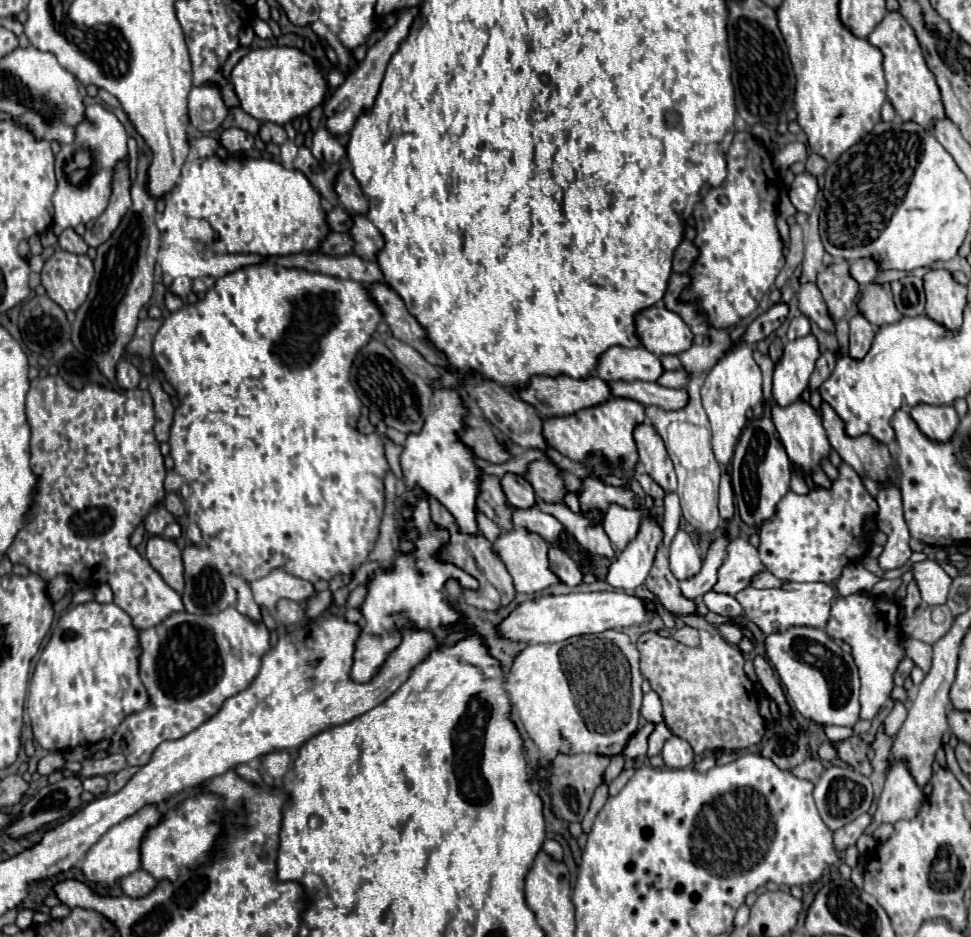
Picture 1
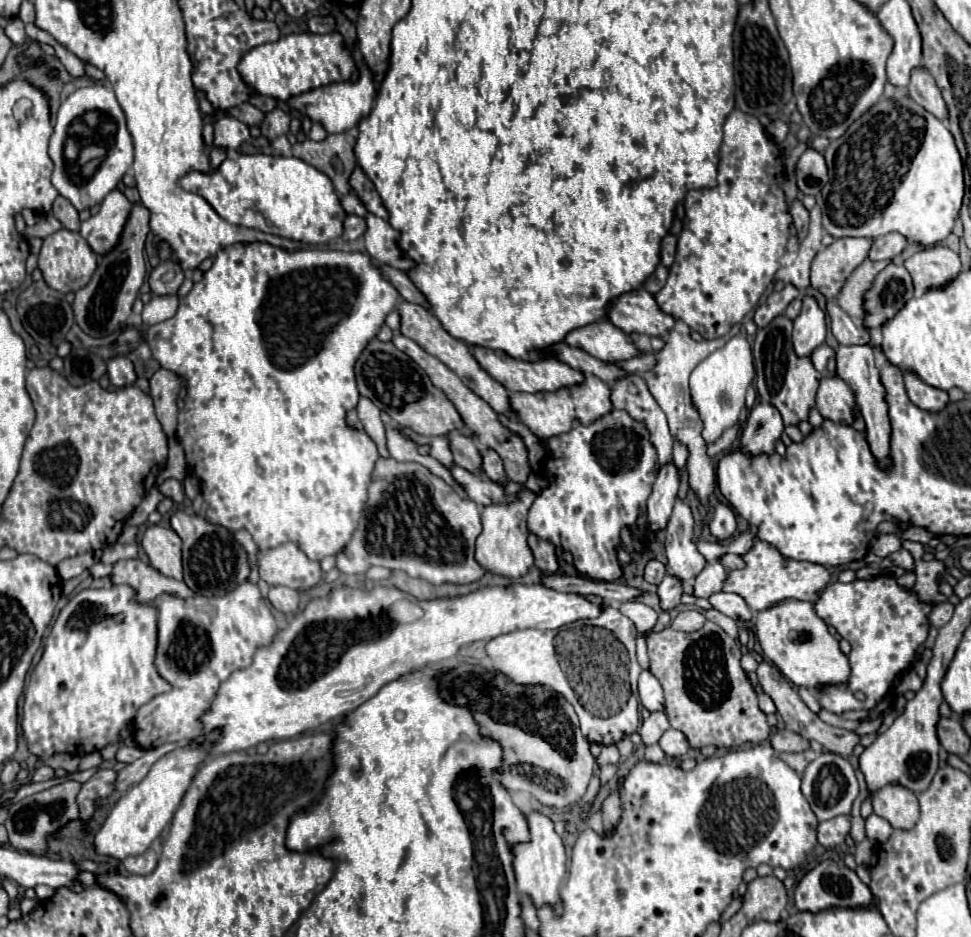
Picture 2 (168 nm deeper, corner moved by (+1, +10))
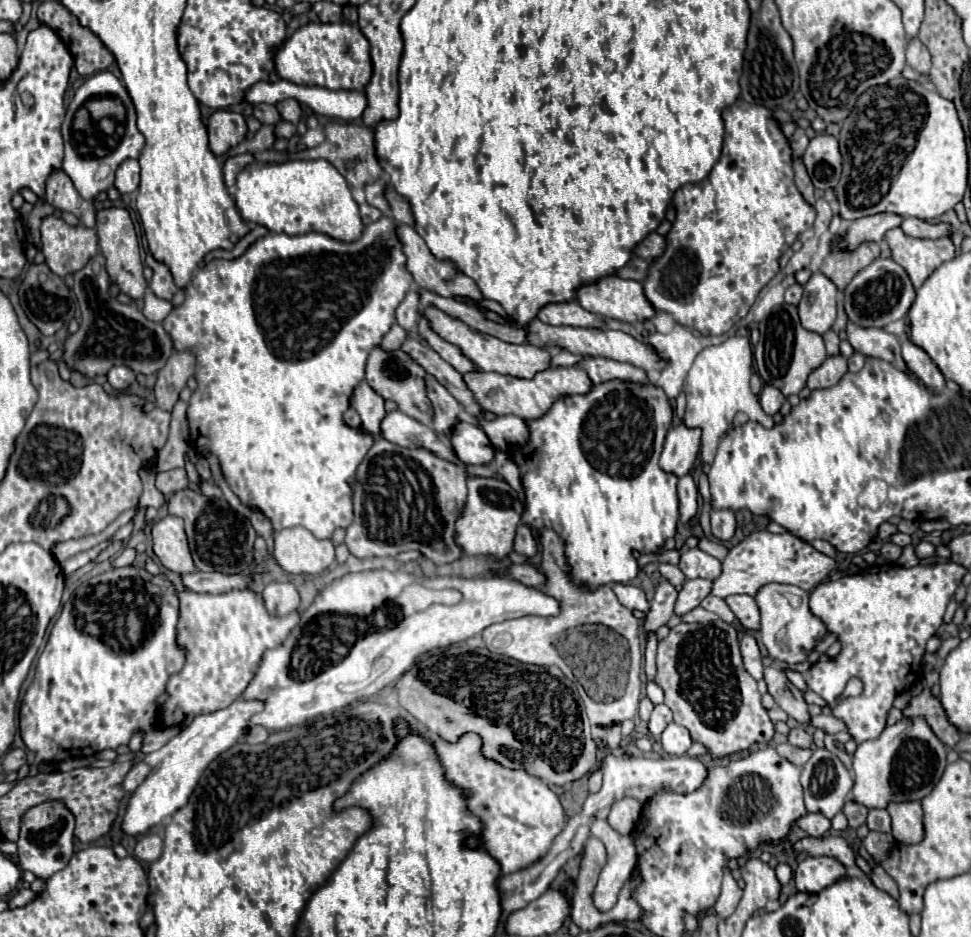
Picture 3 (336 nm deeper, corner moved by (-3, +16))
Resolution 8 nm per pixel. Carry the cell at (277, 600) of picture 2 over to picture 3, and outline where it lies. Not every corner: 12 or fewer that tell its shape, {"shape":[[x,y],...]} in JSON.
{"shape":[[270,582],[262,600],[272,616],[288,616],[300,604],[290,582]]}

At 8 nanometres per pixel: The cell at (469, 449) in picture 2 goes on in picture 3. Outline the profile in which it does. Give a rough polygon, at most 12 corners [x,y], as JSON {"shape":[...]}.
{"shape":[[434,376],[426,394],[434,406],[434,430],[446,436],[458,422],[460,404]]}

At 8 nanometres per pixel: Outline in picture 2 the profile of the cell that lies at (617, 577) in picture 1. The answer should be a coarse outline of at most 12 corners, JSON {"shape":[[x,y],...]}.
{"shape":[[662,466],[646,502],[648,532],[668,526],[678,470]]}

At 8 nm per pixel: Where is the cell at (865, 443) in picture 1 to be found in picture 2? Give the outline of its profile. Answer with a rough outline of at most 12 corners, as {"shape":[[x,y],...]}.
{"shape":[[838,376],[820,380],[816,410],[852,426],[854,394]]}

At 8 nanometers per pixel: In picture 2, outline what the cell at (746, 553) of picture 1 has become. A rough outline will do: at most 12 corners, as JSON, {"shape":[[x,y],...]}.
{"shape":[[716,558],[696,576],[694,594],[710,598],[726,582],[726,568]]}

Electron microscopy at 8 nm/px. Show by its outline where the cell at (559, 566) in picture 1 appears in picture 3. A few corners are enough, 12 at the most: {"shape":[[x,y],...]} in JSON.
{"shape":[[522,524],[516,530],[514,550],[534,556],[538,542],[532,530]]}

